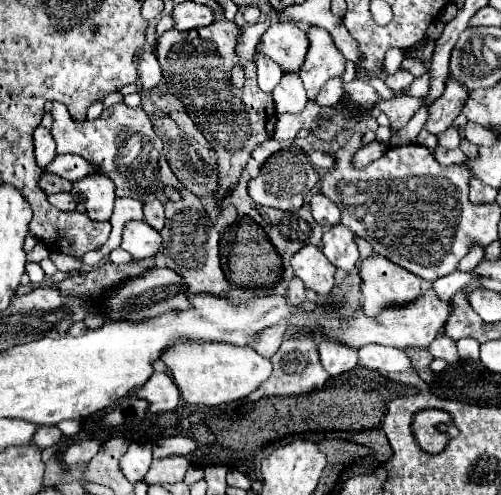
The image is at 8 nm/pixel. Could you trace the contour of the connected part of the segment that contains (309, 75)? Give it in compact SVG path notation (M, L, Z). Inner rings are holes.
M309 27L309 51L305 63L301 65L301 79L305 81L305 91L309 99L315 99L319 87L345 71L345 57L337 47L333 47L333 37L323 27Z

